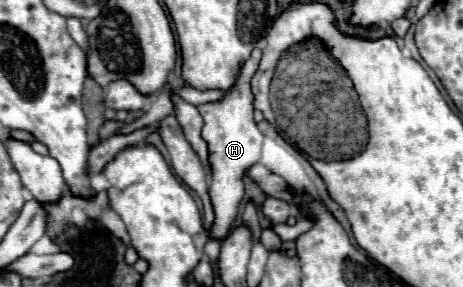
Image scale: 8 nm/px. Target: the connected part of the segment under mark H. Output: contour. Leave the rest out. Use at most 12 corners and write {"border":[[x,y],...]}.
{"border":[[255,48],[235,84],[201,104],[209,144],[211,236],[225,238],[259,162]]}

